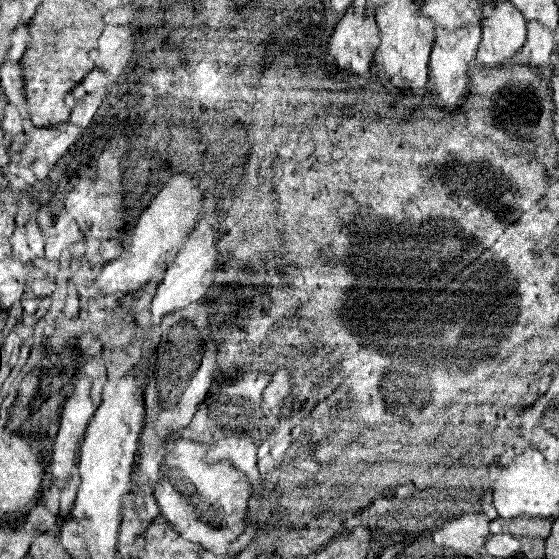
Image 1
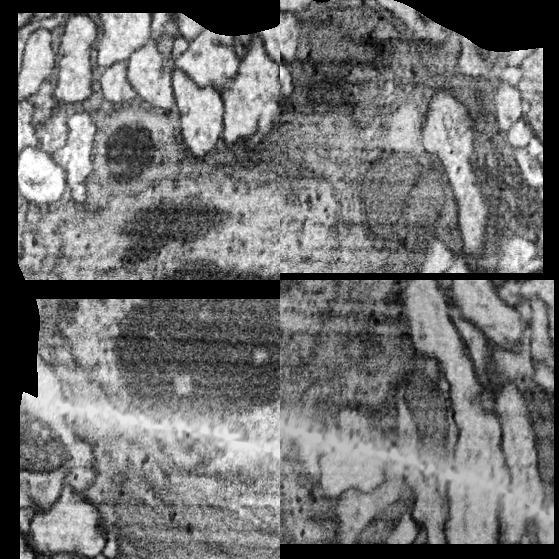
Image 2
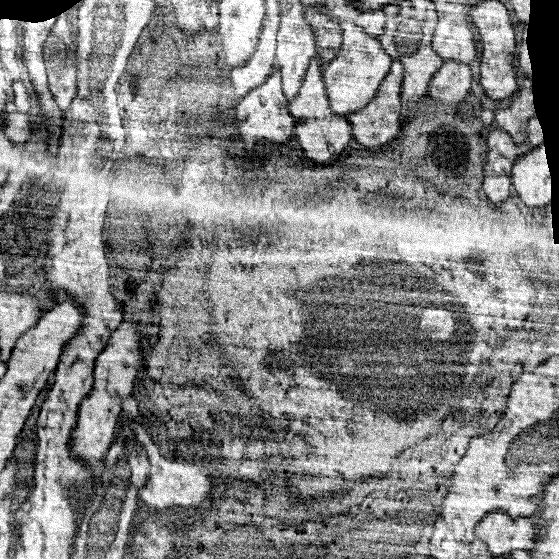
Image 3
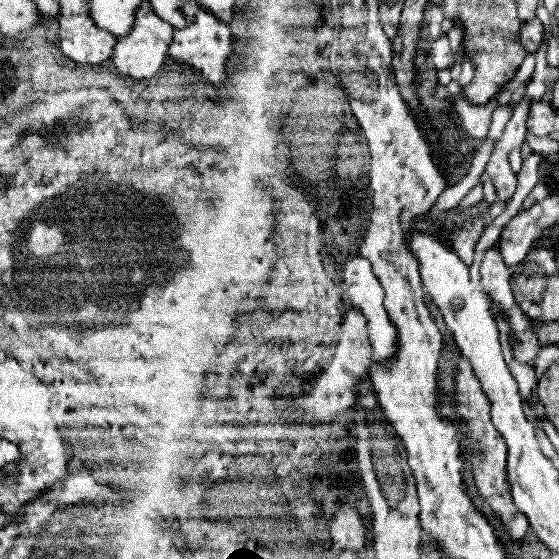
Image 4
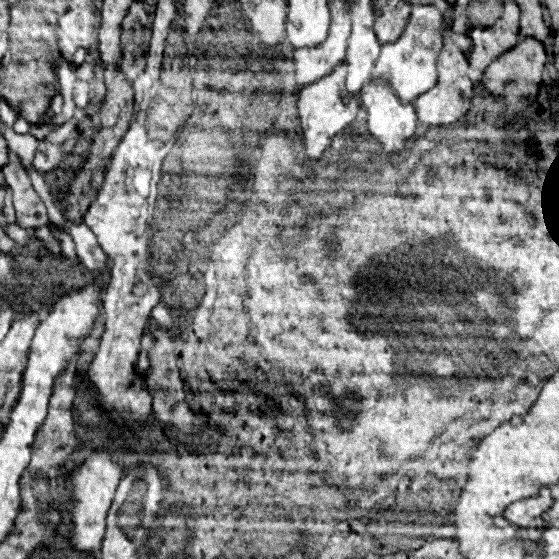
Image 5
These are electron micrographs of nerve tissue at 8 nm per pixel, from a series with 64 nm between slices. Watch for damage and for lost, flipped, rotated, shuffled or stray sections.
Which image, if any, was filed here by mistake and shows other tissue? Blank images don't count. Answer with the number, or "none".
none

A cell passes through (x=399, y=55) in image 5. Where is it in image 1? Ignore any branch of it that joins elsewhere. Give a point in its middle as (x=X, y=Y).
(x=451, y=1)

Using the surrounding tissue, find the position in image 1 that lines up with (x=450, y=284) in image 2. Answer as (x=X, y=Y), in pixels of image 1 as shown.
(x=164, y=247)

